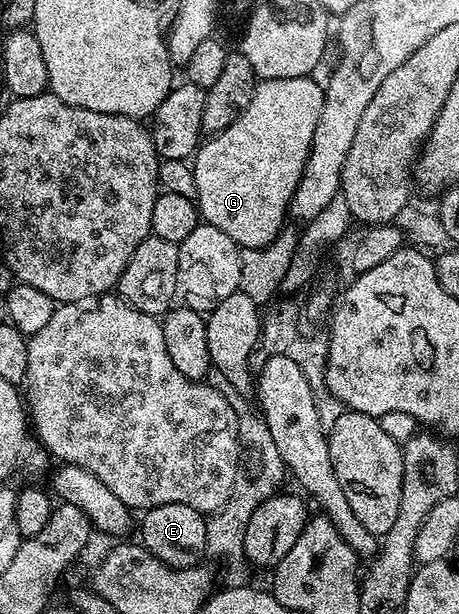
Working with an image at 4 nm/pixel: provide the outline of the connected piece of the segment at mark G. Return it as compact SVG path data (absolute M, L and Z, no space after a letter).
M312 76L260 80L250 98L250 106L246 106L226 130L209 135L194 153L190 165L197 187L195 202L201 221L222 230L241 249L267 249L286 224L294 190L304 176L314 126L318 126L323 109L324 88L321 81L319 84Z

